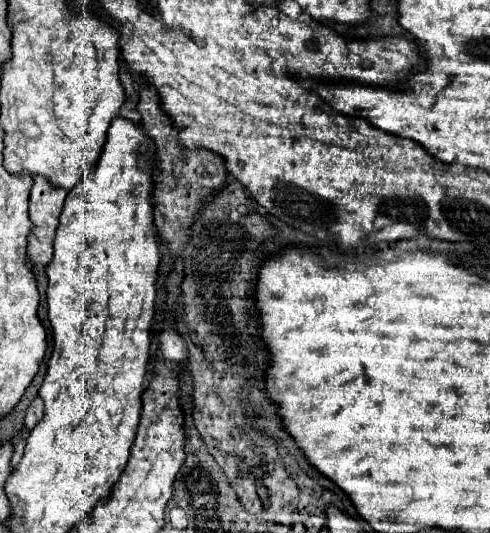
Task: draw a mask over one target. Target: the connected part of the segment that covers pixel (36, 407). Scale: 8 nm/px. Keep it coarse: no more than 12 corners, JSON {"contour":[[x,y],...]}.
{"contour":[[39,396],[29,404],[25,418],[25,428],[31,428],[43,416],[43,400]]}

